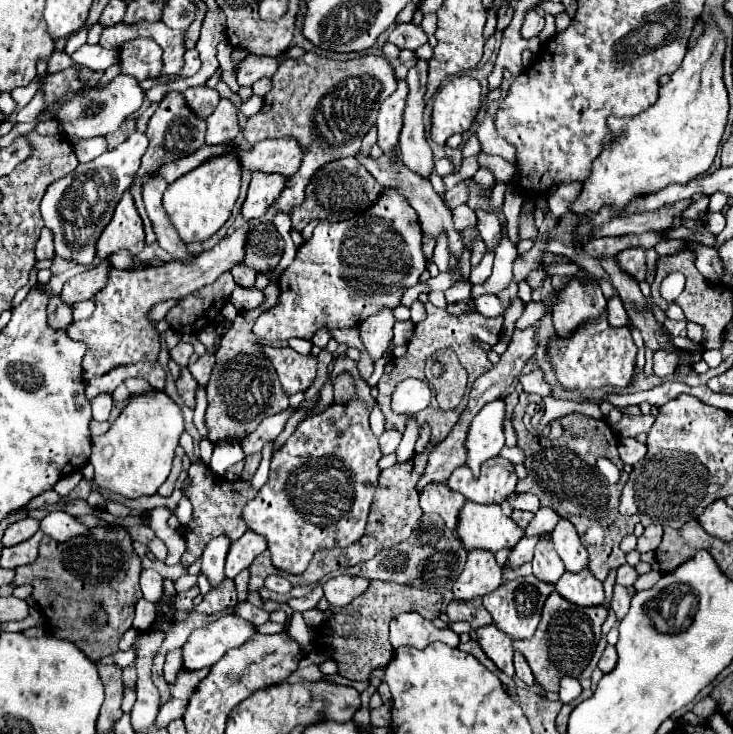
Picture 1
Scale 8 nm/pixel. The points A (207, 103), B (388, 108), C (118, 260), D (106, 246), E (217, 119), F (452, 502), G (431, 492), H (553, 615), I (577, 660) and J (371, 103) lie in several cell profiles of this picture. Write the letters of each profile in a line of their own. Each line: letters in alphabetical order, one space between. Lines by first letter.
A
B
C
D
E
F G
H I
J

